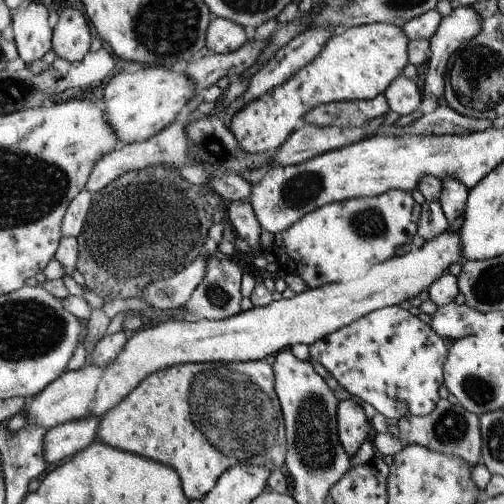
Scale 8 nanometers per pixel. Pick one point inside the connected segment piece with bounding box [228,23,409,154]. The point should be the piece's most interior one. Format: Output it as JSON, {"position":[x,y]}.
{"position":[357,63]}

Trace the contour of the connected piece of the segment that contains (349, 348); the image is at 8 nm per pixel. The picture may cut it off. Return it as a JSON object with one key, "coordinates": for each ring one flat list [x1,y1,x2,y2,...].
{"coordinates":[[399,305,377,309,362,318,323,336,309,347,309,357,317,360,332,376,345,395,358,396,371,405,376,412,392,423,402,417,425,416,432,412,440,399,437,392,443,385,442,366,447,357,447,348,426,322,412,316]]}

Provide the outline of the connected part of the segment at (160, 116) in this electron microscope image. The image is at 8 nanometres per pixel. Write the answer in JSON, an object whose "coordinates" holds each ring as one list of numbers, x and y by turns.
{"coordinates":[[159,65,141,68,131,74,120,71,103,88,103,110,108,125,114,130,120,144,142,141,169,125,197,92,183,72,174,72]]}

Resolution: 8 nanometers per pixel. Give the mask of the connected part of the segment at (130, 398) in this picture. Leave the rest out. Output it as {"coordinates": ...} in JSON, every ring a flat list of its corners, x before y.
{"coordinates":[[264,359,253,360,250,362,185,363,171,366,167,369,159,369,152,374,149,374,146,378,143,378,143,380,135,386,135,389,131,390,119,404,103,414,99,420,95,438,97,441,101,442,101,444,111,446,111,448,123,450,123,452,135,454,165,466,169,466,172,470,175,470,181,484,183,495,187,498,187,501,201,500,203,499,203,496,206,496,211,491,211,488,215,486,217,478,230,467,255,465,263,466,265,469,271,471,283,466,286,454,284,423,283,418,281,417,282,413,278,399,273,391,273,382,274,379,271,366,269,366]]}

